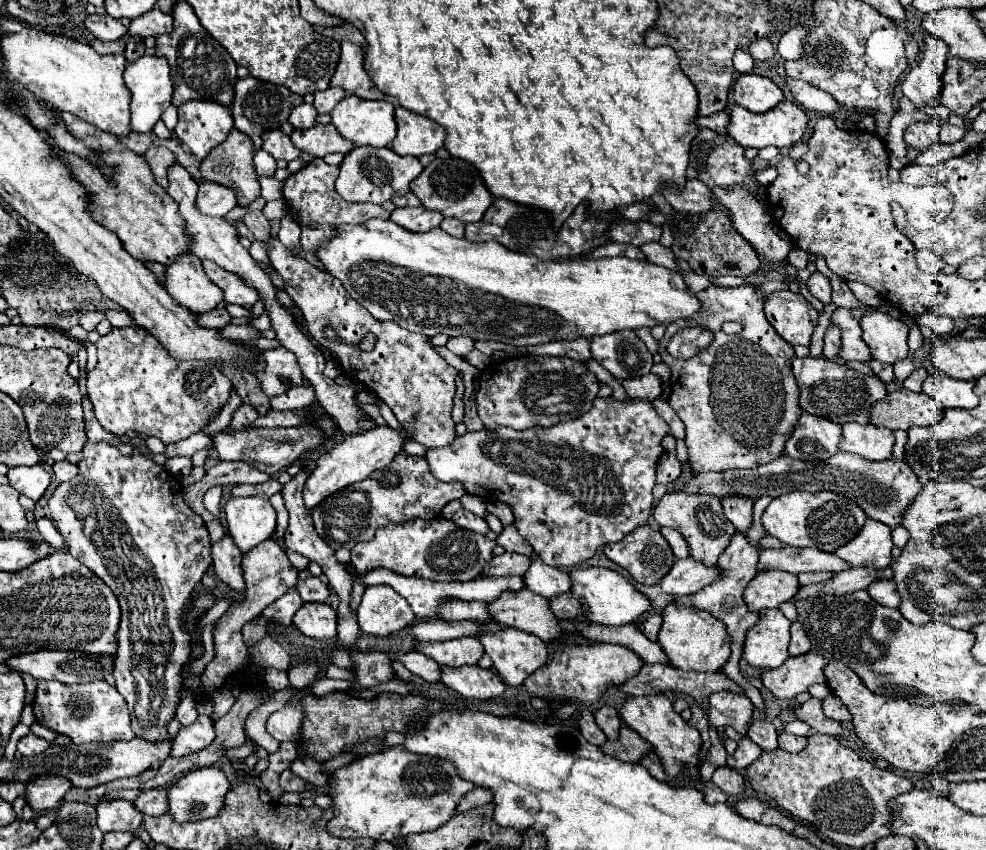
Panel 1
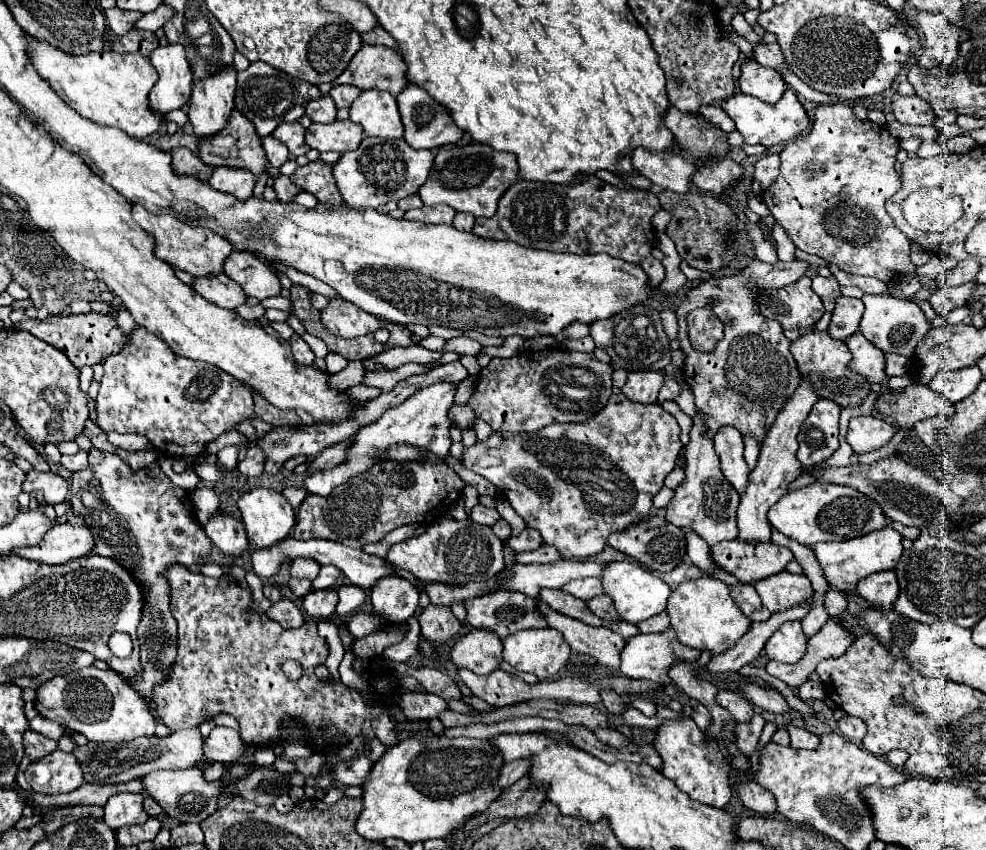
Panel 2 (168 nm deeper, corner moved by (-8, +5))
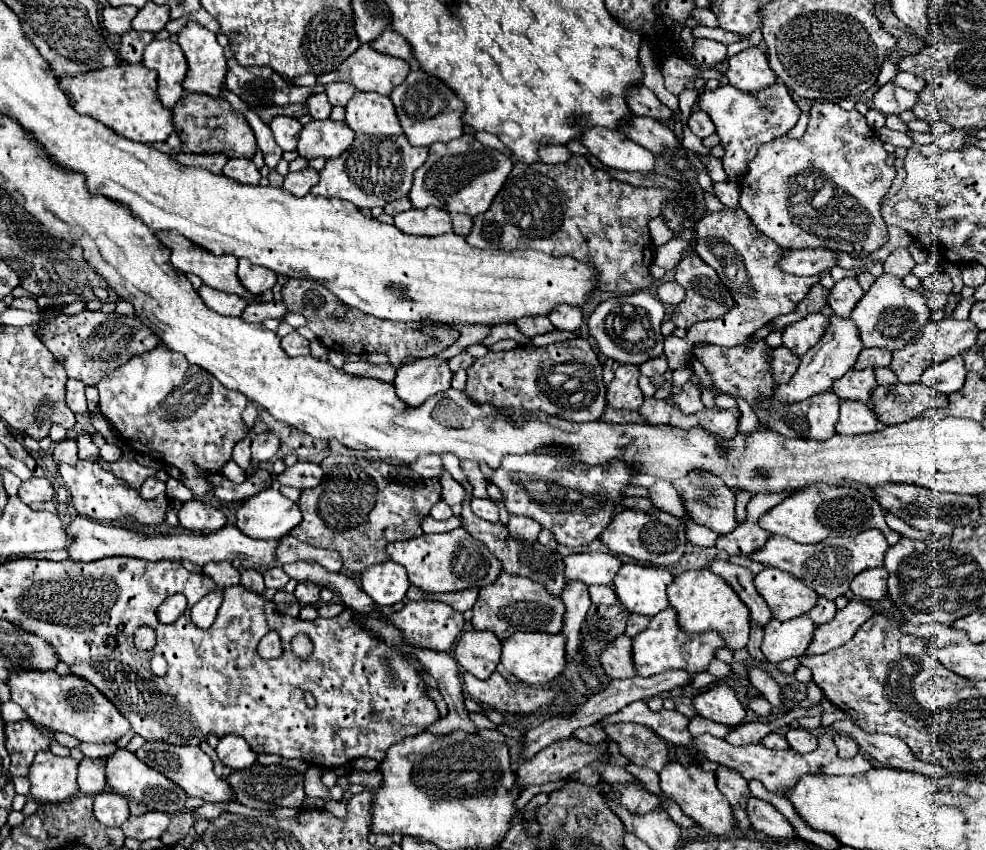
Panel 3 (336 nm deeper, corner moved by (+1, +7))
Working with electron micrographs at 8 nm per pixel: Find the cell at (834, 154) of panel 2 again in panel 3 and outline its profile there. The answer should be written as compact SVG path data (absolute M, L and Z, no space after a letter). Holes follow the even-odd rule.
M816 101L810 109L810 121L808 121L808 129L800 139L790 139L790 137L778 137L776 141L770 141L768 145L760 147L760 153L756 153L756 157L748 163L748 169L744 173L744 177L740 179L740 207L750 215L752 223L770 239L774 239L782 249L806 249L806 247L824 247L824 249L832 249L832 251L844 251L844 253L852 253L852 251L862 251L862 253L872 253L876 249L880 249L886 241L888 241L888 229L884 219L880 217L880 201L882 197L888 193L888 189L892 187L892 181L896 177L896 169L892 165L886 163L886 151L882 141L876 137L876 133L868 127L866 119L858 113L858 111L844 111L838 103L832 101Z

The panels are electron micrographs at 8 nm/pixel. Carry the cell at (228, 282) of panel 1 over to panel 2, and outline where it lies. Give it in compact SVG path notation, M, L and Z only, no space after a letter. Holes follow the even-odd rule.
M233 251L233 255L225 259L223 269L235 283L241 285L247 297L255 297L261 301L265 297L281 293L279 277L247 251Z

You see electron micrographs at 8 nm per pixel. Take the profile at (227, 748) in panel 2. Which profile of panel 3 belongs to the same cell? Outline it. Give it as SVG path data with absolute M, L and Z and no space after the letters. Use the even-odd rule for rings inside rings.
M226 735L220 739L216 753L220 757L220 761L228 767L232 767L234 771L252 767L256 763L256 753L250 749L250 745L238 737L238 735Z

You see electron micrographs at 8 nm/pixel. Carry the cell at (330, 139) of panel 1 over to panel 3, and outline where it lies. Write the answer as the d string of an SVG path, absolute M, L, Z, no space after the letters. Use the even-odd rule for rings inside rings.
M312 121L304 125L298 139L298 153L304 159L336 159L354 141L354 131L344 121Z

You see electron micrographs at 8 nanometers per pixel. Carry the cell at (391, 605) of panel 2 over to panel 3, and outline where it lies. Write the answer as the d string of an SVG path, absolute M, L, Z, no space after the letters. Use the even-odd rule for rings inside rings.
M390 559L384 563L370 565L362 571L362 589L368 597L378 605L394 605L400 603L410 587L408 573L402 565L392 563Z

